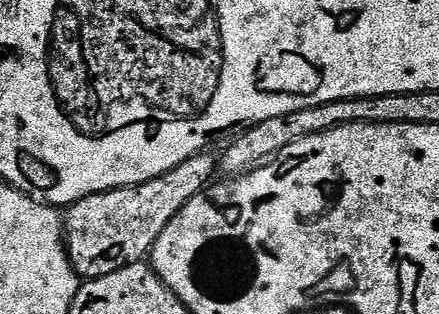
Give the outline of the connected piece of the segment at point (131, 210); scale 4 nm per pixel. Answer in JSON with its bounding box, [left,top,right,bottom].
[64,152,218,279]

